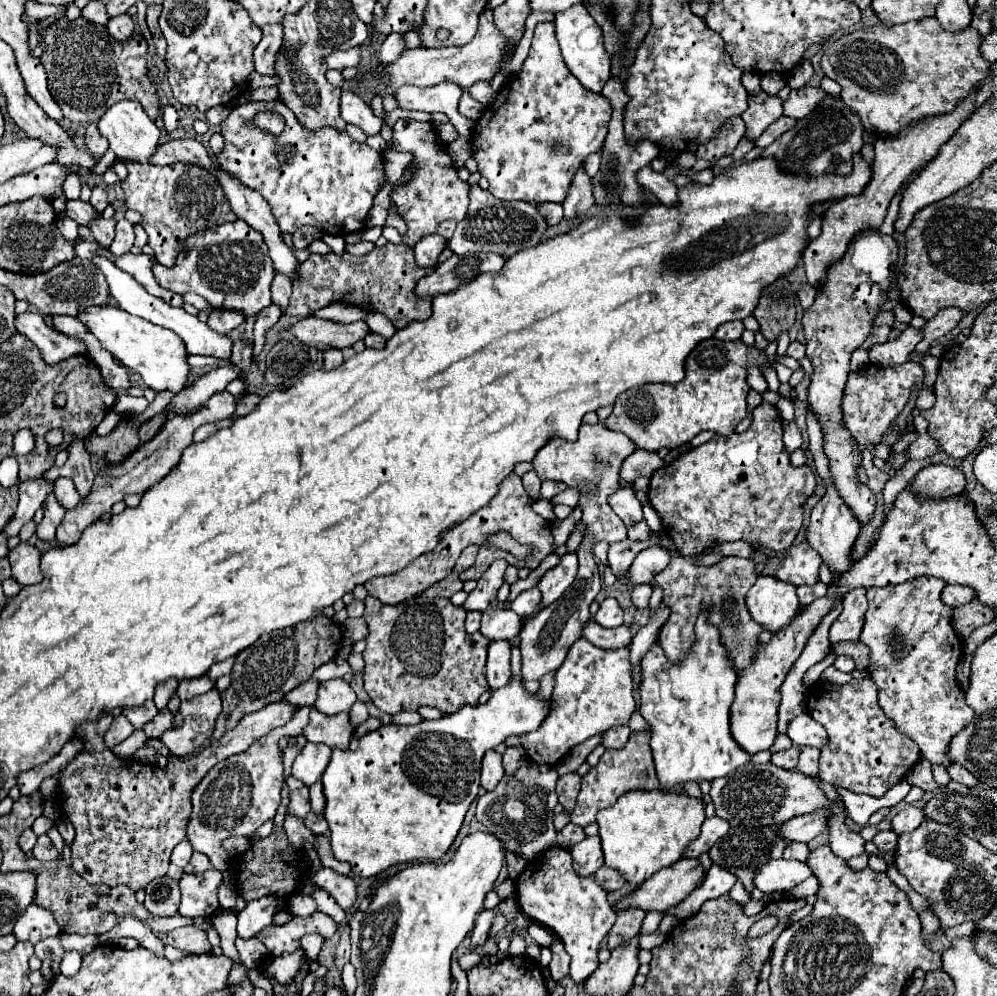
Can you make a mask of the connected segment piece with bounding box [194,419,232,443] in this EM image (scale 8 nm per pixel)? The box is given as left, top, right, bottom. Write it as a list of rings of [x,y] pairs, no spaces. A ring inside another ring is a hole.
[[[224,419],[224,421],[218,421],[218,423],[202,425],[202,427],[198,427],[196,433],[194,433],[194,441],[196,441],[196,443],[198,443],[198,441],[204,441],[204,439],[208,439],[210,435],[214,435],[218,429],[222,429],[222,427],[230,427],[230,425],[232,425],[232,419]]]

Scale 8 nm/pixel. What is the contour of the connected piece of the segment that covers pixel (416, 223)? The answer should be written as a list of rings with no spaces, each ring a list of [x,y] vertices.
[[[398,119],[392,133],[394,151],[414,153],[414,177],[402,187],[394,187],[392,201],[398,207],[400,217],[406,221],[408,231],[402,235],[402,241],[408,247],[414,247],[422,237],[438,233],[444,239],[450,239],[456,225],[466,217],[468,209],[468,189],[470,185],[460,181],[452,159],[446,153],[446,145],[438,139],[432,123],[418,123],[414,119]]]

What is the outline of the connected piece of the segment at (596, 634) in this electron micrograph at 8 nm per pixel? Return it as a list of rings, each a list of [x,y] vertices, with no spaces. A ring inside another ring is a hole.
[[[588,621],[588,625],[584,627],[584,639],[588,639],[592,645],[604,647],[604,649],[620,649],[620,647],[628,647],[632,641],[630,629],[626,625],[620,625],[616,629],[604,629],[594,621]]]

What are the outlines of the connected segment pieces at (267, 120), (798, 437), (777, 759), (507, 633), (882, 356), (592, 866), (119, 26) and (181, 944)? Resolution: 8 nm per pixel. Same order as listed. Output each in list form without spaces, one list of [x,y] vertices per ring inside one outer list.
[[[262,111],[262,113],[258,113],[256,119],[254,119],[254,125],[260,127],[260,129],[270,131],[274,137],[278,137],[278,133],[284,129],[284,121],[282,121],[282,117],[276,115],[276,113],[270,113],[270,111]]]
[[[790,421],[790,423],[786,425],[786,429],[784,429],[784,447],[786,447],[786,451],[788,451],[788,453],[796,451],[796,449],[802,445],[802,441],[804,441],[804,439],[802,439],[802,433],[800,433],[796,421]]]
[[[792,745],[790,749],[784,749],[784,751],[778,751],[778,753],[772,753],[772,763],[776,767],[782,767],[782,769],[796,769],[798,765],[798,747]]]
[[[492,603],[486,611],[482,611],[480,633],[490,641],[494,639],[514,641],[518,629],[520,629],[520,617],[512,609],[504,609],[502,605]]]
[[[908,325],[908,329],[902,331],[902,335],[898,339],[870,347],[868,349],[870,363],[874,363],[878,367],[902,365],[902,363],[906,363],[910,359],[910,353],[914,351],[914,347],[920,341],[922,341],[922,331]]]
[[[586,837],[578,845],[574,845],[570,849],[570,853],[574,859],[574,871],[582,877],[594,875],[594,871],[598,871],[598,867],[604,865],[602,863],[602,847],[600,847],[598,837]]]
[[[128,13],[126,15],[118,15],[114,19],[108,19],[106,27],[108,27],[110,35],[114,39],[118,39],[118,41],[126,41],[134,33],[134,25],[132,25],[132,19],[130,19]]]
[[[194,925],[170,931],[168,945],[172,945],[174,949],[180,949],[180,951],[186,951],[190,955],[202,955],[202,953],[208,953],[212,949],[206,933]]]

